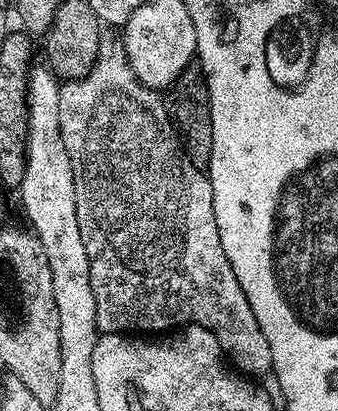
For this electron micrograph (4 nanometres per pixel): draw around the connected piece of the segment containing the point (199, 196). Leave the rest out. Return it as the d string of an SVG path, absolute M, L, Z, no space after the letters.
M100 35L97 46L97 62L93 62L93 70L85 74L83 80L69 80L60 83L59 105L61 106L61 142L65 142L65 154L69 154L69 162L73 166L73 182L77 194L77 226L81 226L81 242L85 242L85 254L89 254L89 282L93 286L93 298L97 302L97 326L100 333L117 332L120 334L166 334L185 324L205 326L217 338L224 357L244 377L260 378L271 371L273 354L269 350L269 341L261 334L261 326L257 326L257 317L253 315L253 306L249 306L249 298L245 298L245 290L237 282L237 274L233 274L233 266L229 266L229 258L225 258L225 250L221 246L221 234L217 230L217 214L213 214L213 190L210 179L198 172L189 162L179 142L179 133L171 124L171 115L167 112L164 97L156 89L147 88L133 74L127 61L125 46L118 35Z

